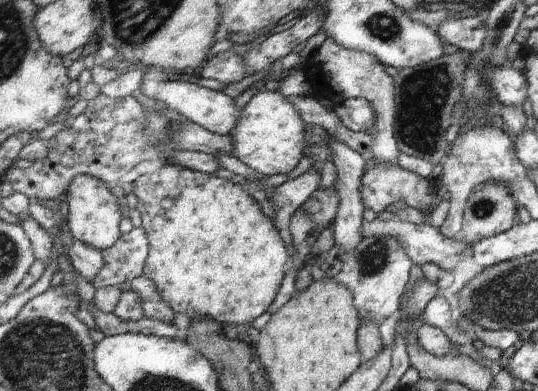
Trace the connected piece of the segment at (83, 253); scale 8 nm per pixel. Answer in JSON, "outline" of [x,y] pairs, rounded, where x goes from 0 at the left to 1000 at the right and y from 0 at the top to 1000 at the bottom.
{"outline":[[[152,614],[134,619],[128,655],[139,688],[169,724],[182,711],[197,675],[191,642]]]}

